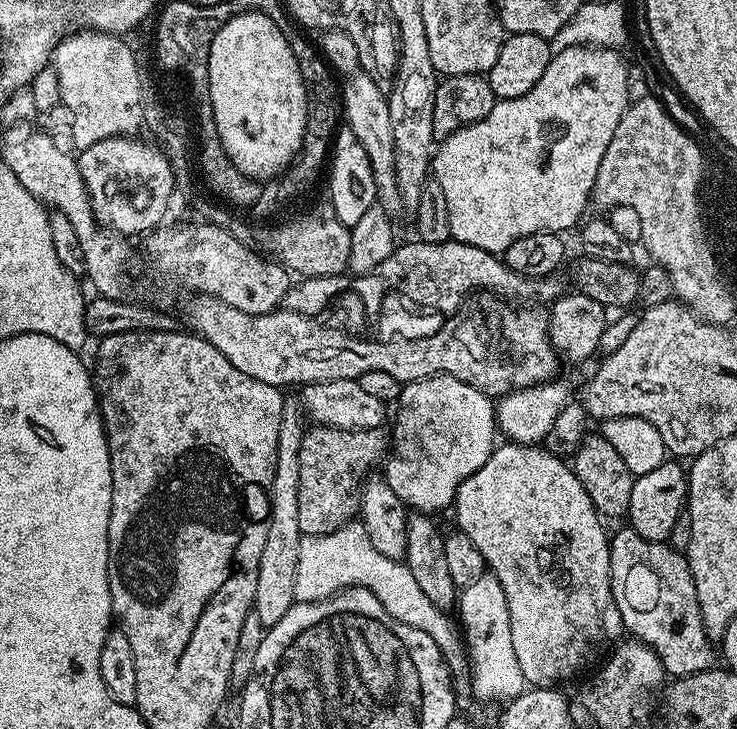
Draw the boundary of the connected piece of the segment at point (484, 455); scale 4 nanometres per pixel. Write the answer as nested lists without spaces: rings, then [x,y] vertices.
[[[428,376],[424,380],[405,383],[400,390],[398,407],[400,424],[390,428],[391,448],[383,465],[383,479],[411,511],[437,514],[447,504],[448,507],[455,505],[456,489],[470,478],[472,472],[486,465],[490,450],[497,447],[496,409],[490,406],[490,397],[485,392],[477,392],[453,376]]]

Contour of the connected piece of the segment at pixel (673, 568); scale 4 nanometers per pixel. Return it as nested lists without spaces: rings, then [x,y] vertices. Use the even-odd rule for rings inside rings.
[[[630,526],[610,536],[610,578],[612,579],[613,600],[621,614],[623,631],[629,637],[642,641],[658,654],[669,677],[679,678],[706,672],[713,667],[712,648],[708,645],[709,629],[702,622],[698,606],[698,594],[694,590],[694,578],[690,574],[687,555],[667,543],[642,538]]]

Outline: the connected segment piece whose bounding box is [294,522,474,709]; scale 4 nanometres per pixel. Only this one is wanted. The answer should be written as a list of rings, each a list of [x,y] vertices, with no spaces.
[[[360,522],[343,524],[330,534],[303,537],[298,546],[298,574],[294,574],[294,594],[299,603],[328,600],[345,588],[370,590],[374,598],[378,598],[378,602],[382,602],[382,606],[386,606],[386,610],[394,618],[398,618],[398,622],[406,622],[406,626],[414,626],[422,630],[422,634],[430,634],[442,654],[448,675],[452,678],[457,705],[464,709],[474,704],[468,649],[453,617],[451,620],[447,611],[436,608],[434,602],[426,598],[426,593],[418,587],[418,581],[414,574],[410,574],[403,560],[386,558],[386,554],[378,554],[378,550],[374,550],[374,542],[370,542],[370,534]]]

